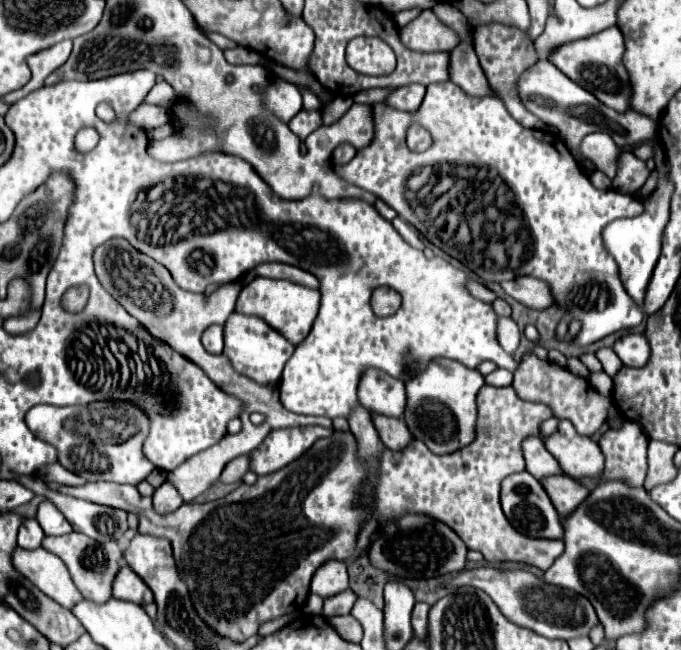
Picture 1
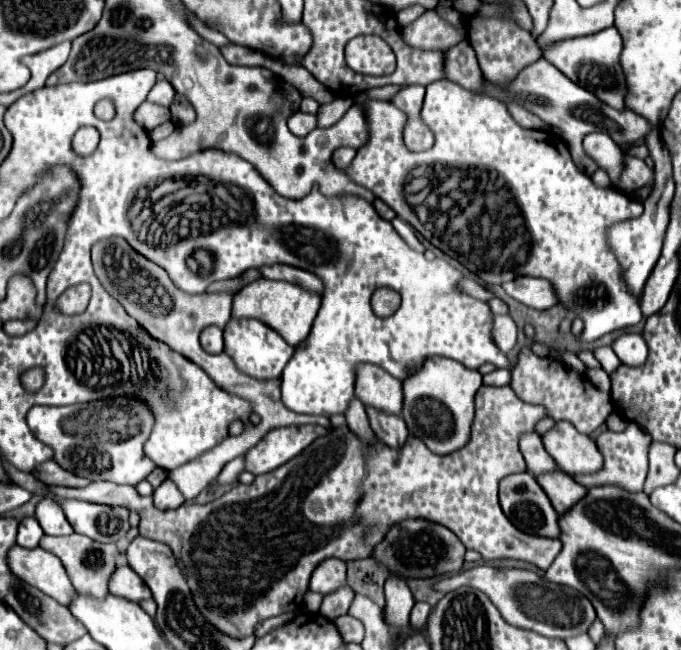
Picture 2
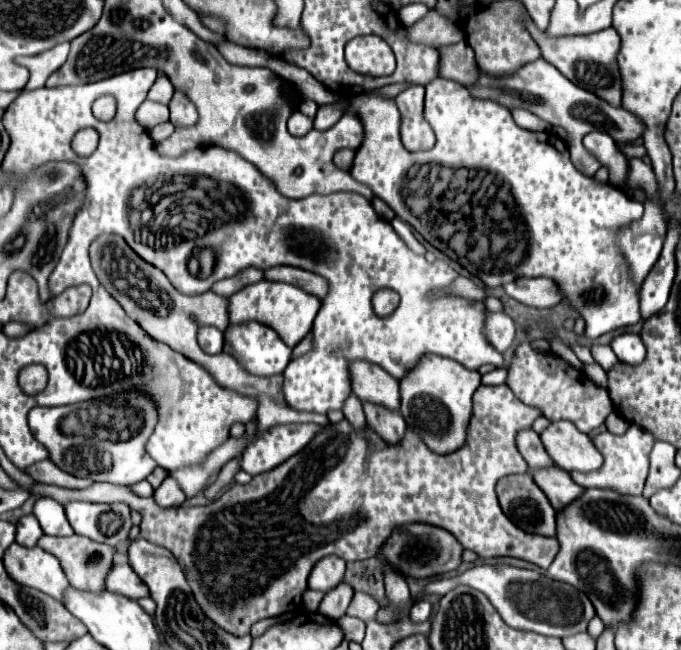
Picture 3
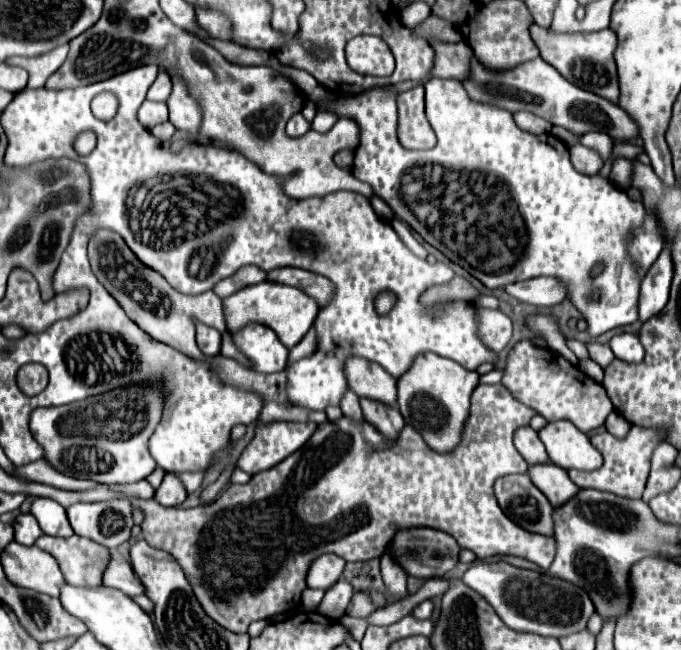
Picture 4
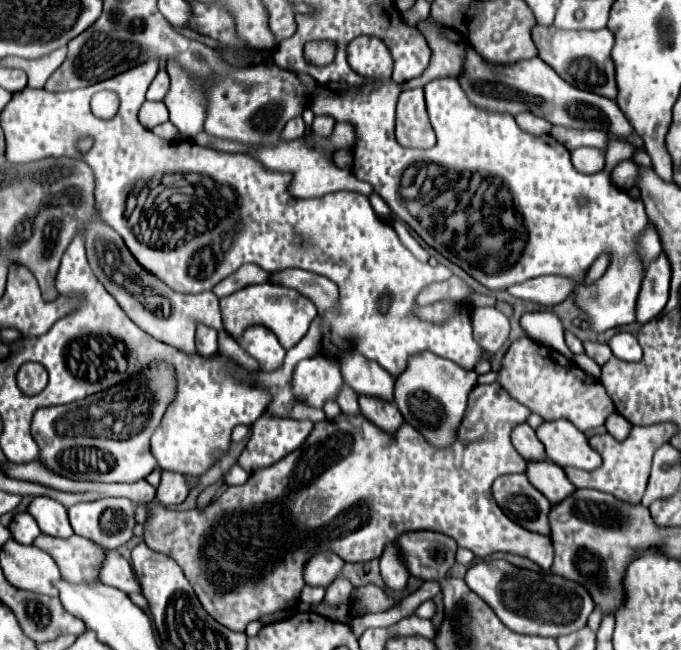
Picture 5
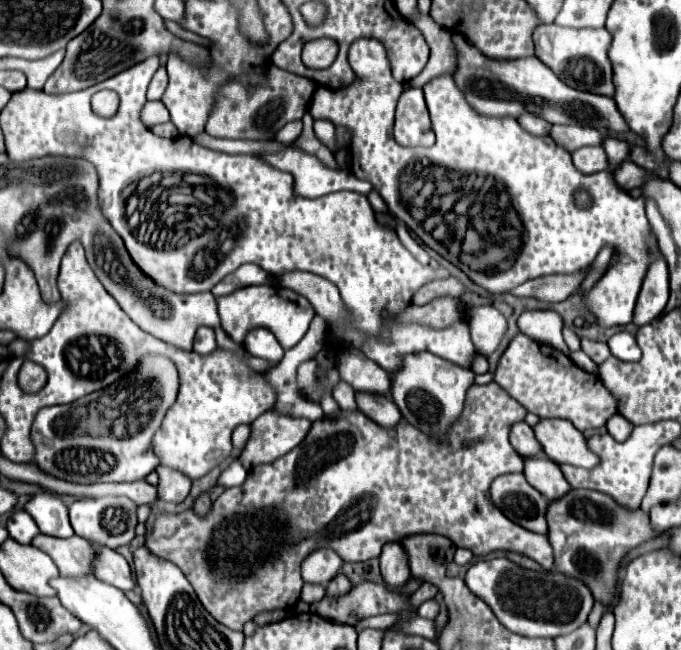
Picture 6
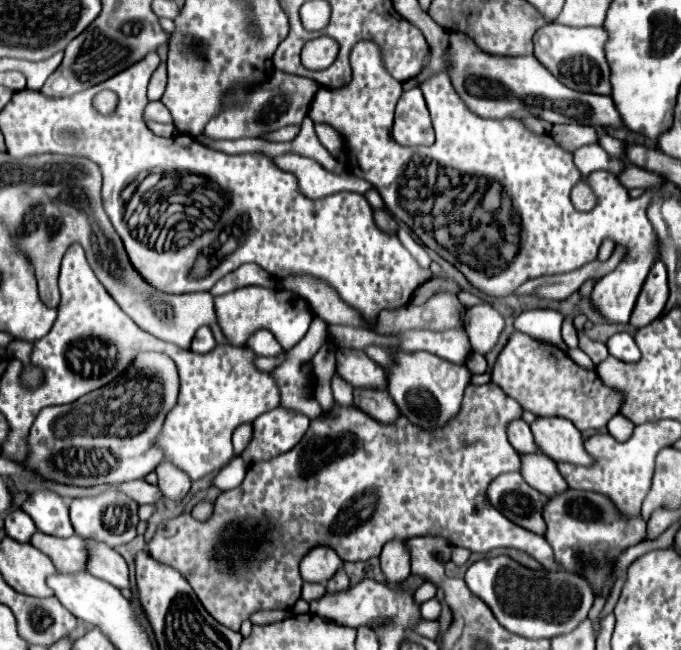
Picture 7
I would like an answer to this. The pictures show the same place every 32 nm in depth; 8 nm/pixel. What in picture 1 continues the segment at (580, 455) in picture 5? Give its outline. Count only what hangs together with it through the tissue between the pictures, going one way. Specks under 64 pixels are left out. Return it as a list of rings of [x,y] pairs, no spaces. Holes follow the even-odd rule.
[[[560,420],[558,432],[548,436],[544,444],[570,478],[590,478],[594,486],[602,482],[604,454],[600,446],[592,438],[580,436],[570,420]]]

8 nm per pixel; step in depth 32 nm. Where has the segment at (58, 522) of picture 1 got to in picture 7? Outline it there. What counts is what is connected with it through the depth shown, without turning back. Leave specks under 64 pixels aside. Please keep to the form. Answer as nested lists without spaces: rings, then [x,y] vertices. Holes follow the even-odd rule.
[[[38,488],[30,494],[30,498],[22,504],[22,510],[30,514],[36,528],[44,534],[52,536],[72,536],[72,524],[68,518],[68,504],[56,492],[48,492],[46,488]]]

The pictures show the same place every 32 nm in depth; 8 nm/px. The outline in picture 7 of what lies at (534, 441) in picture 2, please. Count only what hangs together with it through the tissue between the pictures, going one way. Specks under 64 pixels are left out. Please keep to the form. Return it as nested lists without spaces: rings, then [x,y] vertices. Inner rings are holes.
[[[514,420],[508,426],[508,440],[518,454],[538,454],[540,452],[534,442],[532,430],[524,420]]]

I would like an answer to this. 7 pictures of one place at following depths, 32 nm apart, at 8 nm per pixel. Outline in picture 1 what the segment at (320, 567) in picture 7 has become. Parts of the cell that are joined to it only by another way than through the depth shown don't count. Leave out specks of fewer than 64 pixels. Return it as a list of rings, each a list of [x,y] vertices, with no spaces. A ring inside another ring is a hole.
[[[330,560],[328,564],[322,564],[322,568],[318,568],[316,576],[312,578],[310,590],[320,598],[332,598],[348,590],[346,564],[340,560]]]

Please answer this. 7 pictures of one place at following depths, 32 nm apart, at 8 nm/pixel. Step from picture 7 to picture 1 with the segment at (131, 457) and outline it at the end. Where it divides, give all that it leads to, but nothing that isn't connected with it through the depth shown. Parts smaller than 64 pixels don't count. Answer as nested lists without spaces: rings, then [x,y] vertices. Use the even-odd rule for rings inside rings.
[[[92,402],[88,406],[34,406],[28,414],[28,424],[30,430],[42,438],[44,442],[50,442],[58,448],[58,462],[64,464],[64,468],[76,472],[88,482],[98,482],[98,480],[110,480],[118,484],[140,484],[146,480],[146,476],[154,470],[154,464],[144,458],[142,454],[142,442],[148,434],[150,422],[144,416],[140,408],[136,408],[130,402]]]

